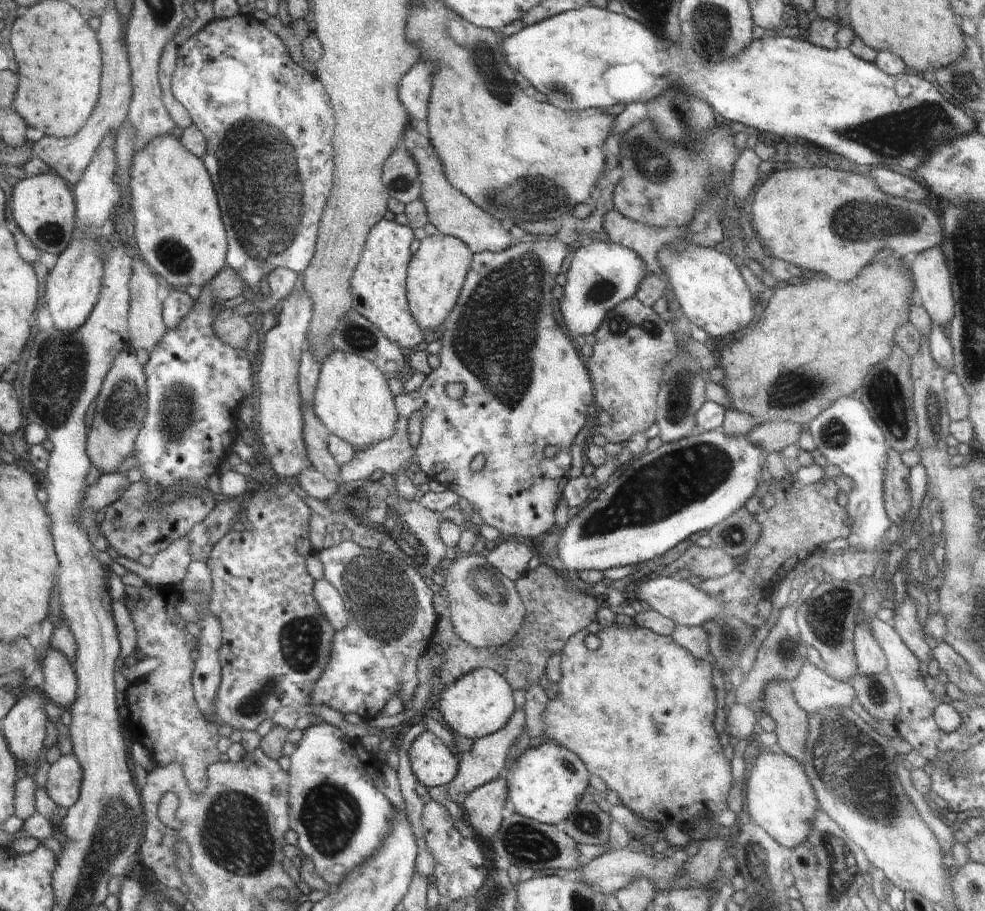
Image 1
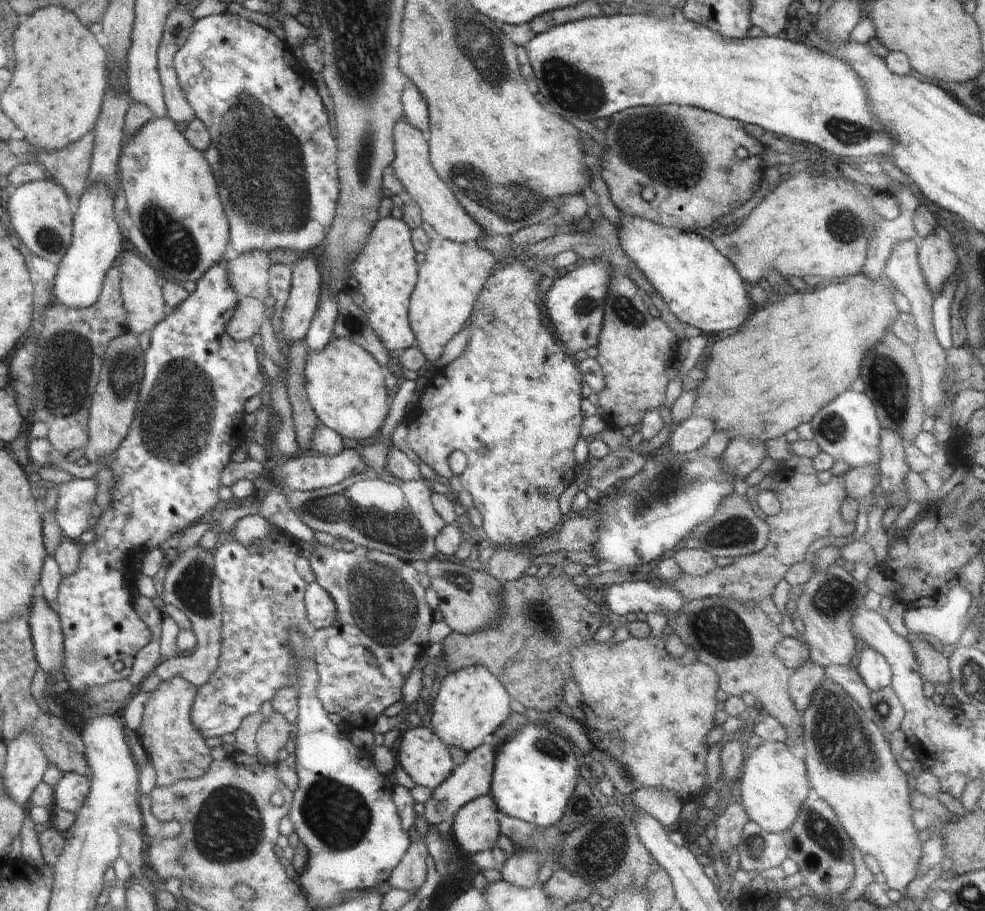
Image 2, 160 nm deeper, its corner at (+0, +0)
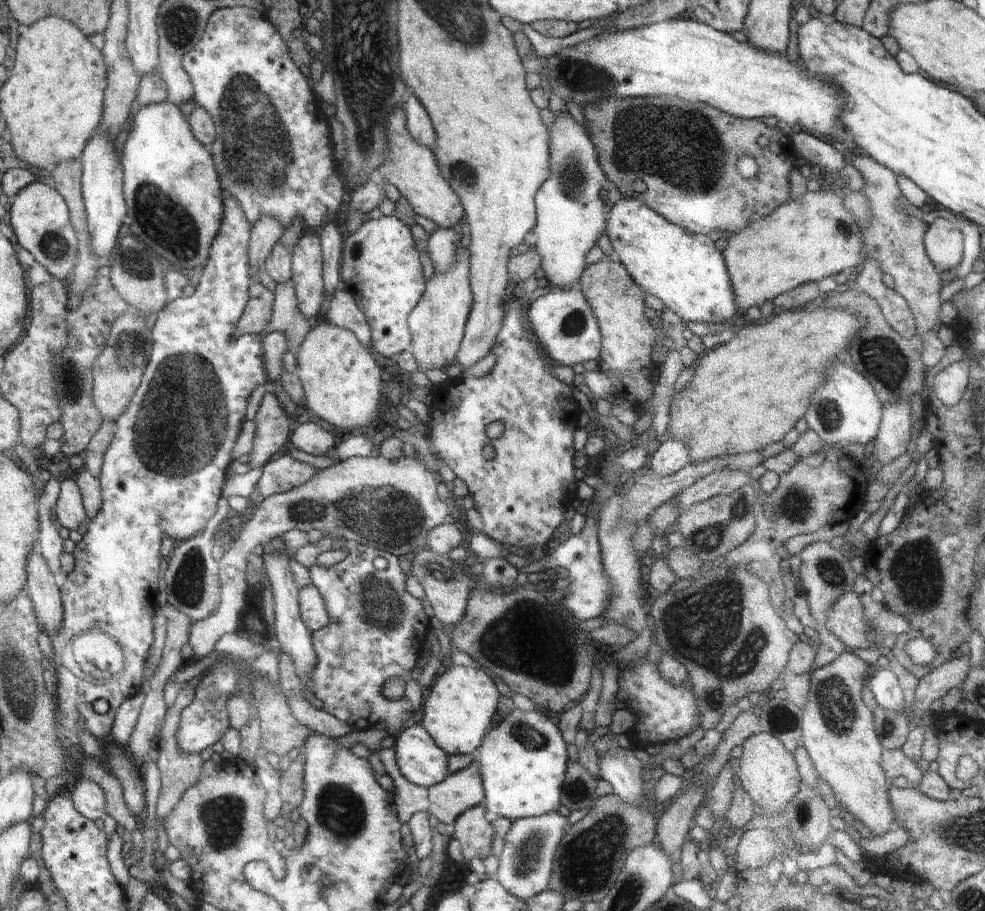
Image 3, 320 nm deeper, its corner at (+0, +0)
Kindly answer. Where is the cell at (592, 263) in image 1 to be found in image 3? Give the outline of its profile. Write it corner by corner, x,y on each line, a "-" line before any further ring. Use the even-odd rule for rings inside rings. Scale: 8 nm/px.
579,287
569,291
551,290
532,302
527,317
533,323
534,332
538,335
543,350
556,365
571,367
574,364
584,364
588,360
598,360
601,356
600,324
593,307

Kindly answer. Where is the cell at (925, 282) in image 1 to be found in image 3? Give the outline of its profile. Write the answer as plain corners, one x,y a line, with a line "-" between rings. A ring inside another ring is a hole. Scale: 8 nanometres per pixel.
936,217
928,224
924,246
929,259
941,273
961,264
962,233
945,217

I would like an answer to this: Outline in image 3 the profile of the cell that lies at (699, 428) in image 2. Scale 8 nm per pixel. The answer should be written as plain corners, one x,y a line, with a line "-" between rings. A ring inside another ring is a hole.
667,437
656,447
647,464
654,475
670,476
691,462
688,445
683,439

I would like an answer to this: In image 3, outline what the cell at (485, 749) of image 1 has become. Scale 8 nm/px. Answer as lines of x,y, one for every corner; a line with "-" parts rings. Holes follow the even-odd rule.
476,758
466,768
429,788
428,813
434,814
444,824
454,824
465,810
484,804
484,795
480,765

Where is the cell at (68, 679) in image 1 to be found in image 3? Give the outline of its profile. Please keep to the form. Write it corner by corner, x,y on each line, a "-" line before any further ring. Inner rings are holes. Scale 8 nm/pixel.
34,550
34,558
29,562
28,592
33,598
43,631
54,637
64,616
63,594
54,569
37,550

